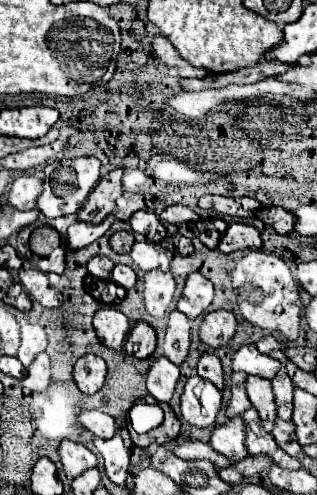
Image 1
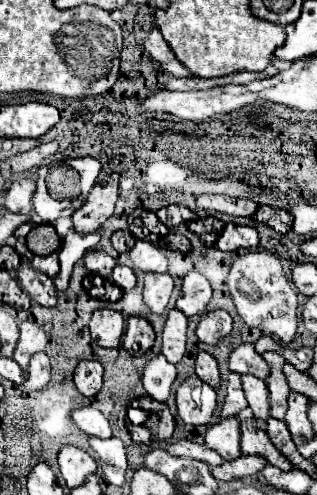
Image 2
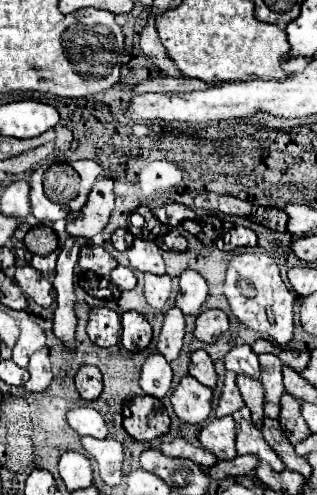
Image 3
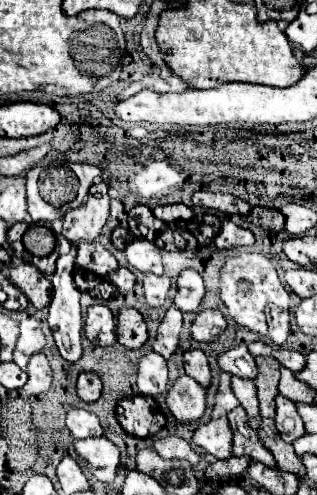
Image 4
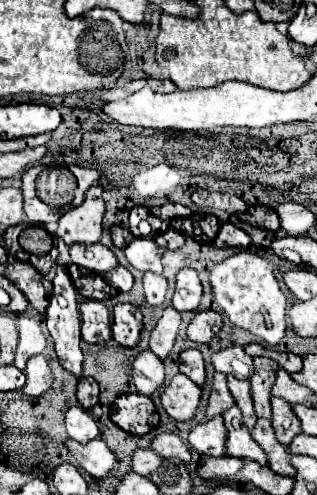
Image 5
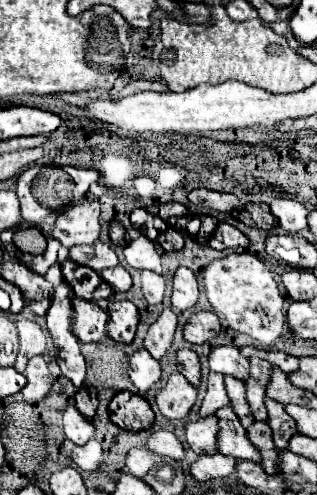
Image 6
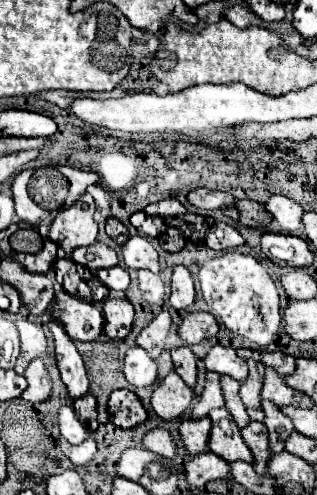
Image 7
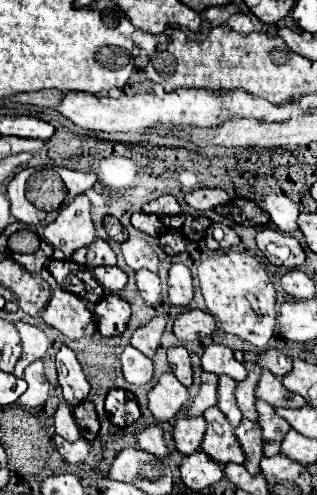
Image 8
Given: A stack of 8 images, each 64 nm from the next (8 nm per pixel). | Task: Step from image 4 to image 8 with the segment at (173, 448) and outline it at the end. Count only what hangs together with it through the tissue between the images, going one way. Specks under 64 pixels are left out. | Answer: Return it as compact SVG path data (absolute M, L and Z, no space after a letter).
M146 426L144 430L140 430L136 434L136 438L138 438L140 450L150 452L156 458L164 458L168 454L168 448L166 448L166 442L164 442L164 434L162 434L160 426Z

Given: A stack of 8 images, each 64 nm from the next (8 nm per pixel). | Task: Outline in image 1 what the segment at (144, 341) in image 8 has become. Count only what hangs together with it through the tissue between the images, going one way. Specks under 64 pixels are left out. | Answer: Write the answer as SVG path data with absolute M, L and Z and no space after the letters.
M174 310L170 312L170 318L168 318L164 356L176 366L180 366L188 356L188 348L190 348L190 320L182 312Z

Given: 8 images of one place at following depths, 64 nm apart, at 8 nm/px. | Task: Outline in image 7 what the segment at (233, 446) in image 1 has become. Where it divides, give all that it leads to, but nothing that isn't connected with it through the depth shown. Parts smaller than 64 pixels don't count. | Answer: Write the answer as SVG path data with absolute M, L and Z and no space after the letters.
M200 418L200 420L184 420L180 422L180 438L184 448L194 456L200 452L208 450L208 428L212 428L212 422L208 418Z

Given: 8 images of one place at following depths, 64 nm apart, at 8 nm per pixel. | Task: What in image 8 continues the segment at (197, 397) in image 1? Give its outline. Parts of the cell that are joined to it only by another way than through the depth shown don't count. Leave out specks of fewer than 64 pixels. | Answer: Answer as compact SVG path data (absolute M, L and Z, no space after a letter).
M164 372L156 386L148 392L148 408L160 422L172 420L188 400L188 388L182 386L172 372Z

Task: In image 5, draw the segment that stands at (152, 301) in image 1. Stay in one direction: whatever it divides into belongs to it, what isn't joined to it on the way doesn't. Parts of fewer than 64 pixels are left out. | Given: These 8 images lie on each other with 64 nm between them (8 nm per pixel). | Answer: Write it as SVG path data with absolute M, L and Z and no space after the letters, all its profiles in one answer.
M144 272L144 294L150 306L160 306L164 302L166 288L168 288L168 282L164 276L154 272Z

